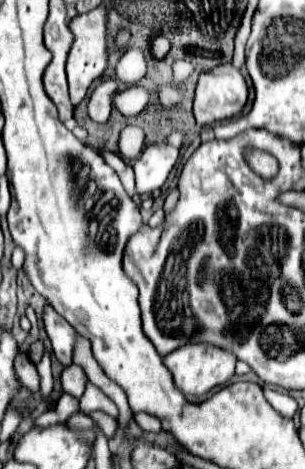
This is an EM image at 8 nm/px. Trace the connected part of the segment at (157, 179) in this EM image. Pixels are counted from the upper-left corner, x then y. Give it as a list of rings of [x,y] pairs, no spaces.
[[[154,143],[146,147],[134,163],[138,195],[142,197],[160,189],[176,161],[178,161],[176,147],[168,147],[166,143]]]

